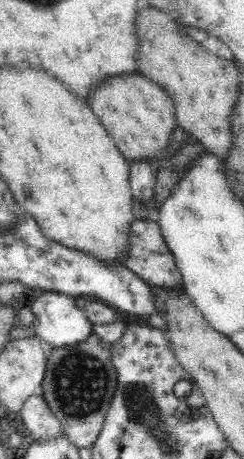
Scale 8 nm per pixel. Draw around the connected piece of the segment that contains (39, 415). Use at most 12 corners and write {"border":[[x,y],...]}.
{"border":[[41,393],[18,413],[34,442],[62,435],[61,423]]}

